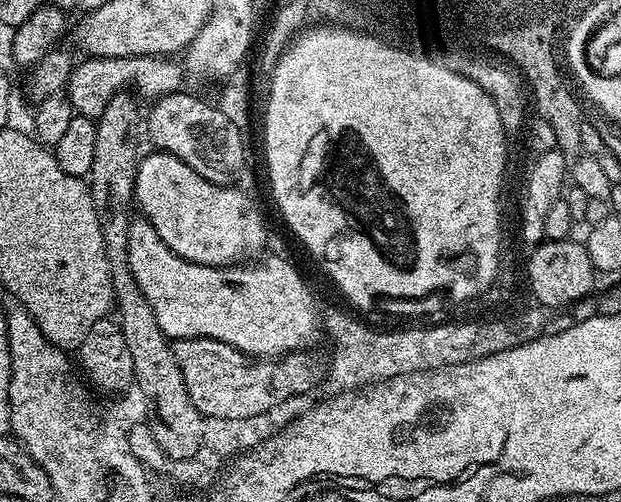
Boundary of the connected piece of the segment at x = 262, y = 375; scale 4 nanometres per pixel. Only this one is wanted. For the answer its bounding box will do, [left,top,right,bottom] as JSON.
[173,339,319,418]

